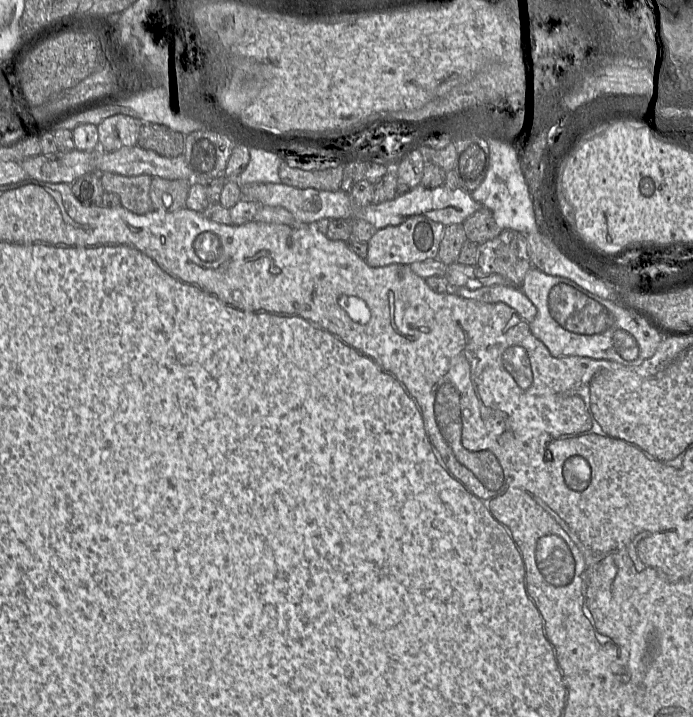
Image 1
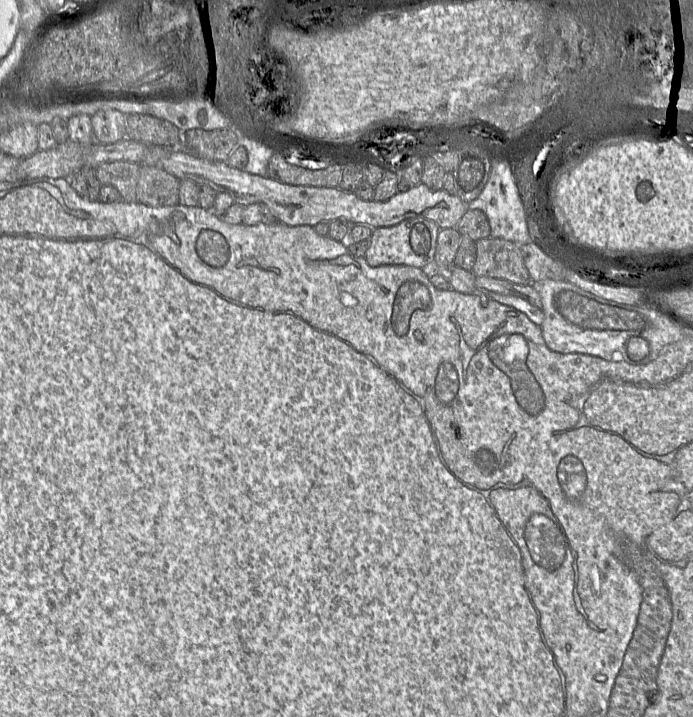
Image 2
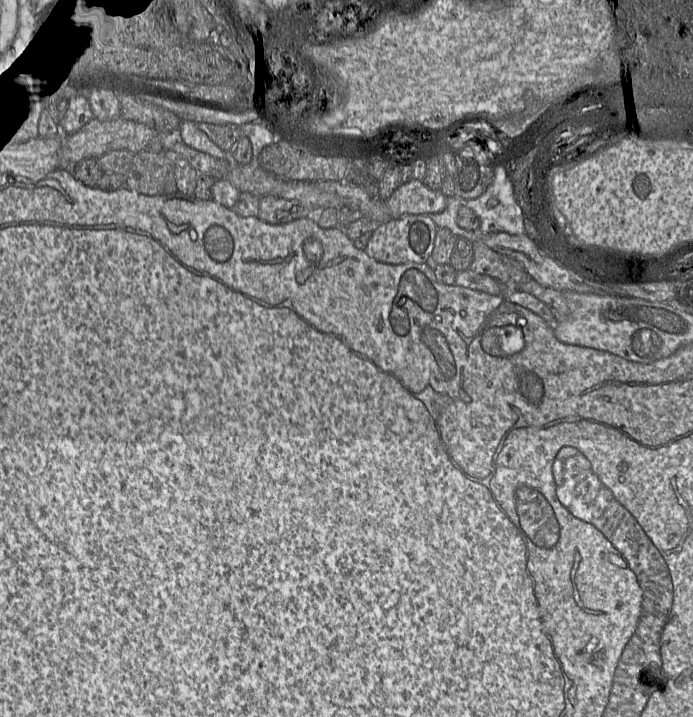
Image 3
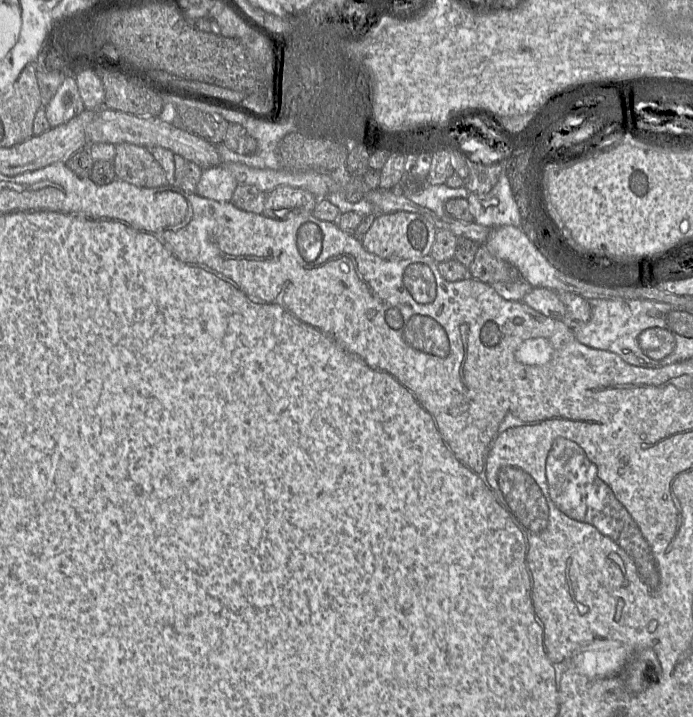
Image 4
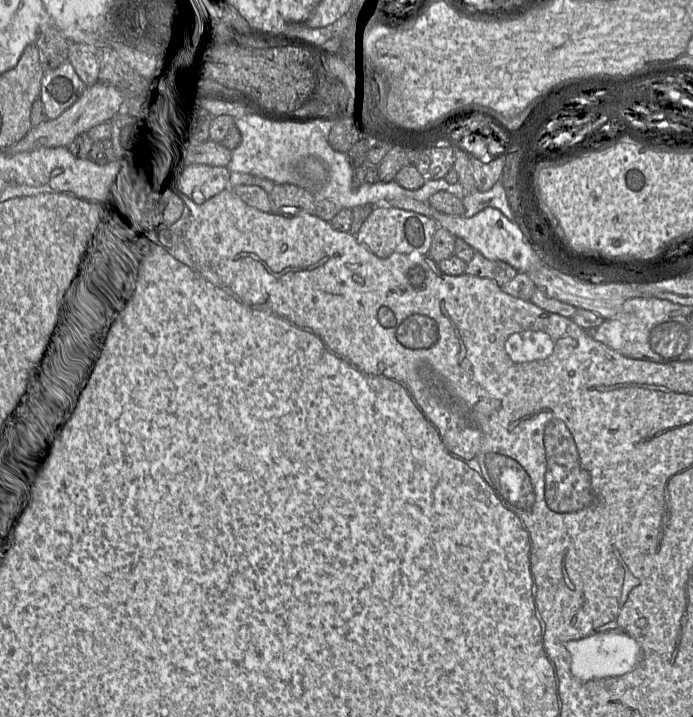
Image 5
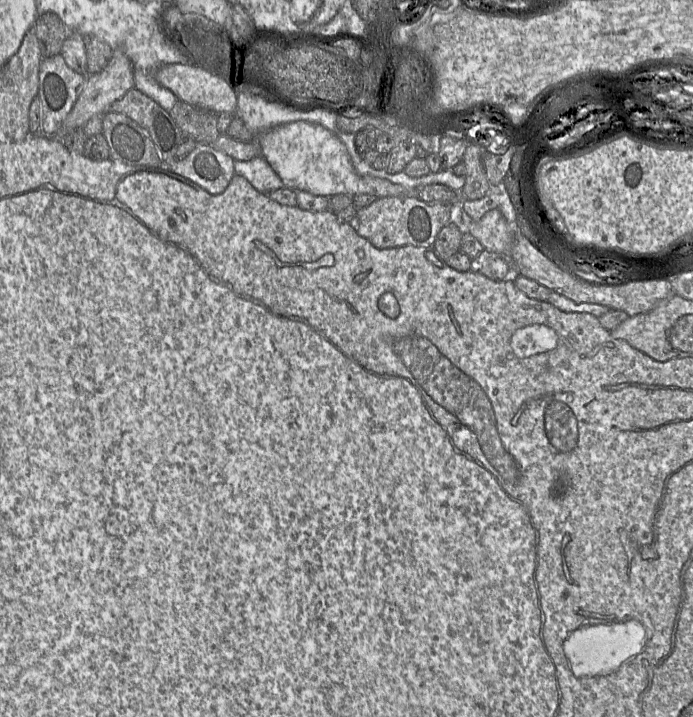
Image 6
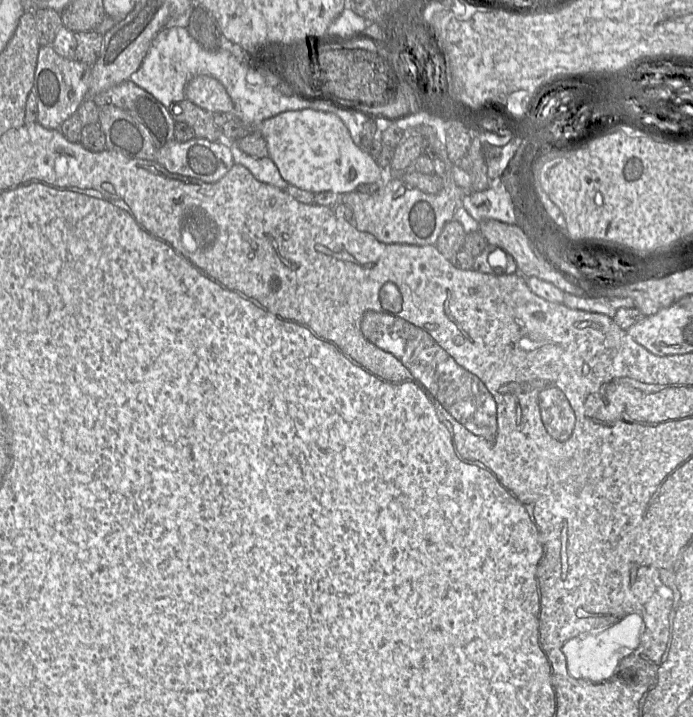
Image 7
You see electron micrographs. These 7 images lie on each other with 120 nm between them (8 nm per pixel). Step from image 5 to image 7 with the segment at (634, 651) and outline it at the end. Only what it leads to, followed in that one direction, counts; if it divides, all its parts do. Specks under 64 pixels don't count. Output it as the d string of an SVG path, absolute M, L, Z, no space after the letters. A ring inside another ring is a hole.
M639 614L626 616L619 623L601 633L587 634L568 641L564 647L567 668L571 676L590 682L604 682L614 678L620 662L640 643L643 620Z

